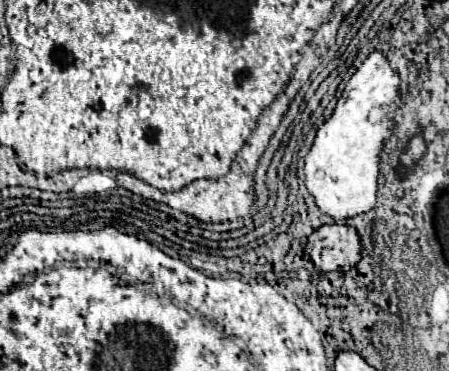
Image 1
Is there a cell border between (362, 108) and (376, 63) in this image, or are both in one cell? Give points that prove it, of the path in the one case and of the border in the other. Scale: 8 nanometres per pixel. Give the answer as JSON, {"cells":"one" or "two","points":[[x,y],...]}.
{"cells":"one","points":[[360,82]]}

